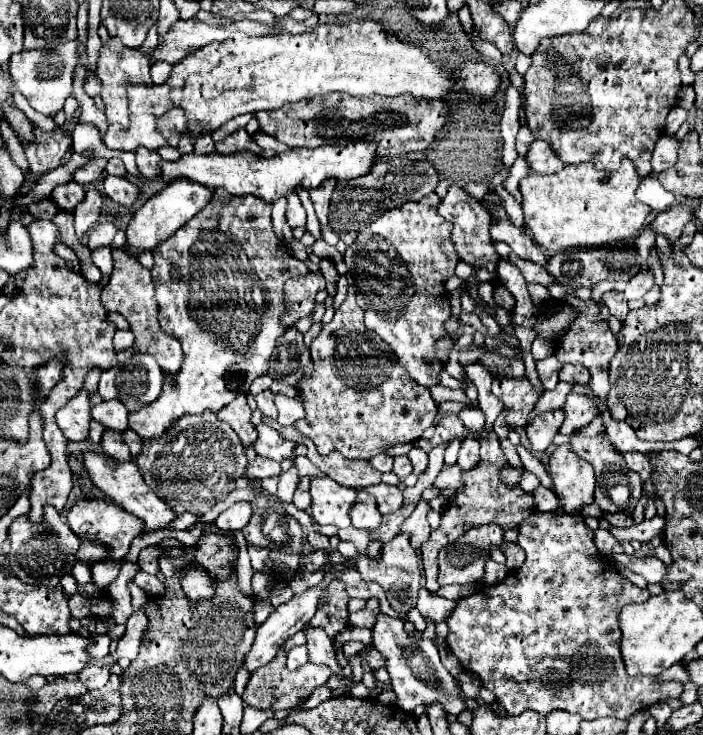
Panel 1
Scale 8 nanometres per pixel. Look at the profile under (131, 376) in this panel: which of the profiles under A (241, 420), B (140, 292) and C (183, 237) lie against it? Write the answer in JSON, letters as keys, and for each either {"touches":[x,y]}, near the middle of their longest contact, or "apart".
{"A":"apart","B":{"touches":[157,362]},"C":{"touches":[155,399]}}

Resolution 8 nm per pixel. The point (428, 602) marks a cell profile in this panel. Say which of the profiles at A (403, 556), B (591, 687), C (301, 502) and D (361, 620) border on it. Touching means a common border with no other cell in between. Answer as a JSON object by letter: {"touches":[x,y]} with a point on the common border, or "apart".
{"A":{"touches":[418,595]},"B":{"touches":[452,610]},"C":"apart","D":"apart"}

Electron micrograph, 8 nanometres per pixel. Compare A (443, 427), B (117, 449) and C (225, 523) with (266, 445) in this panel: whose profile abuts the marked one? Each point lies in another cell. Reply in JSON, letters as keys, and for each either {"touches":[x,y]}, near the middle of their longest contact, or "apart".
{"A":"apart","B":"apart","C":"apart"}

